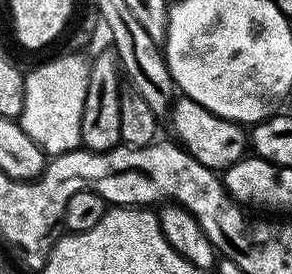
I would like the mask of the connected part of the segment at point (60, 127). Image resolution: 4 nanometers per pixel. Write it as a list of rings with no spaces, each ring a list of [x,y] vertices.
[[[82,53],[70,54],[74,55],[62,55],[59,59],[50,59],[47,63],[32,68],[30,72],[27,70],[22,80],[22,128],[50,157],[82,147],[81,118],[87,96],[90,64],[87,56],[82,56]]]

